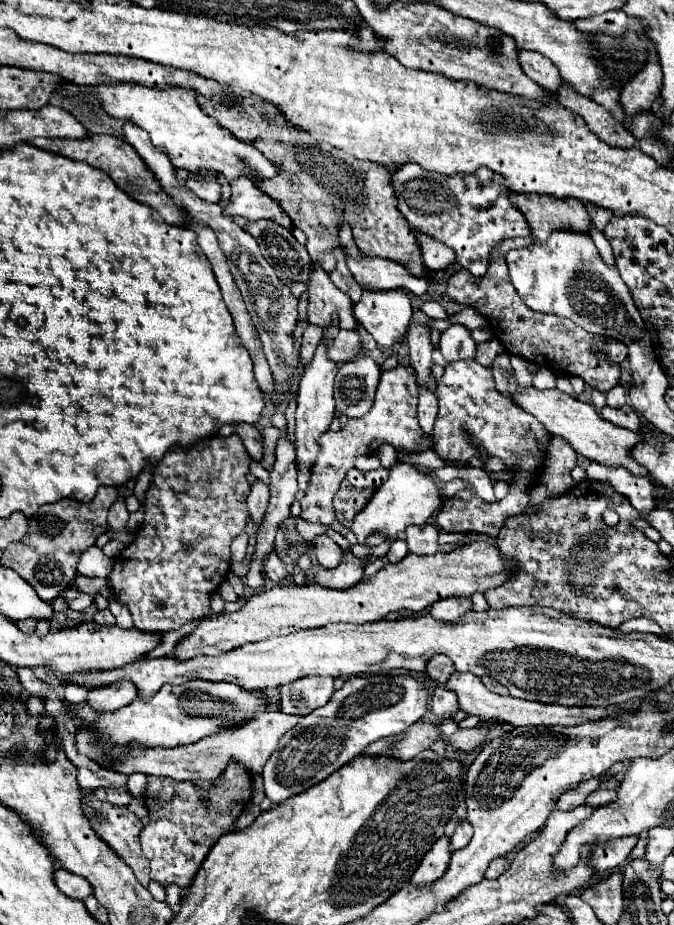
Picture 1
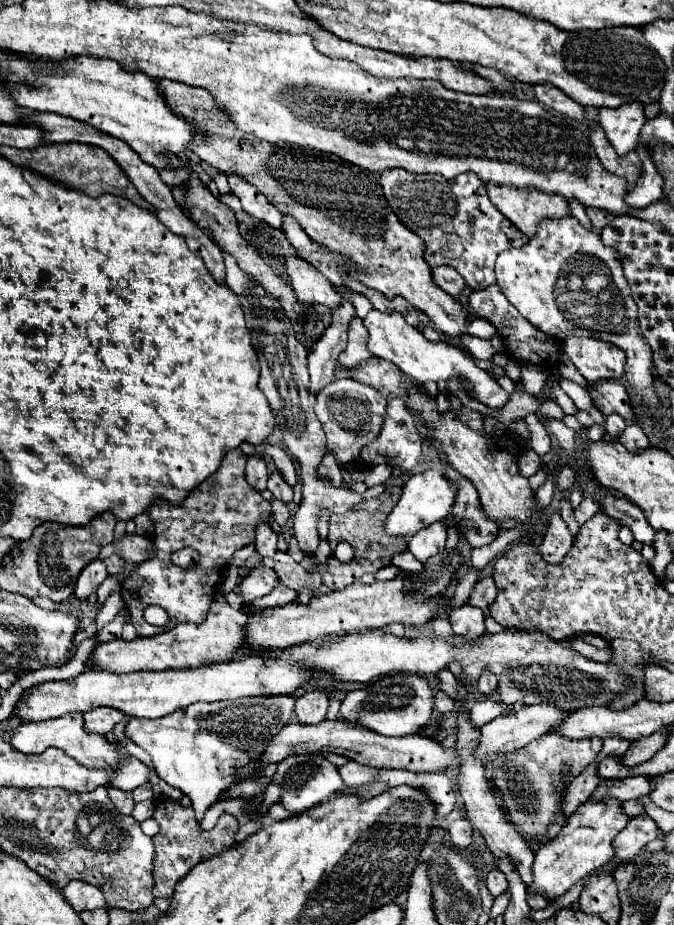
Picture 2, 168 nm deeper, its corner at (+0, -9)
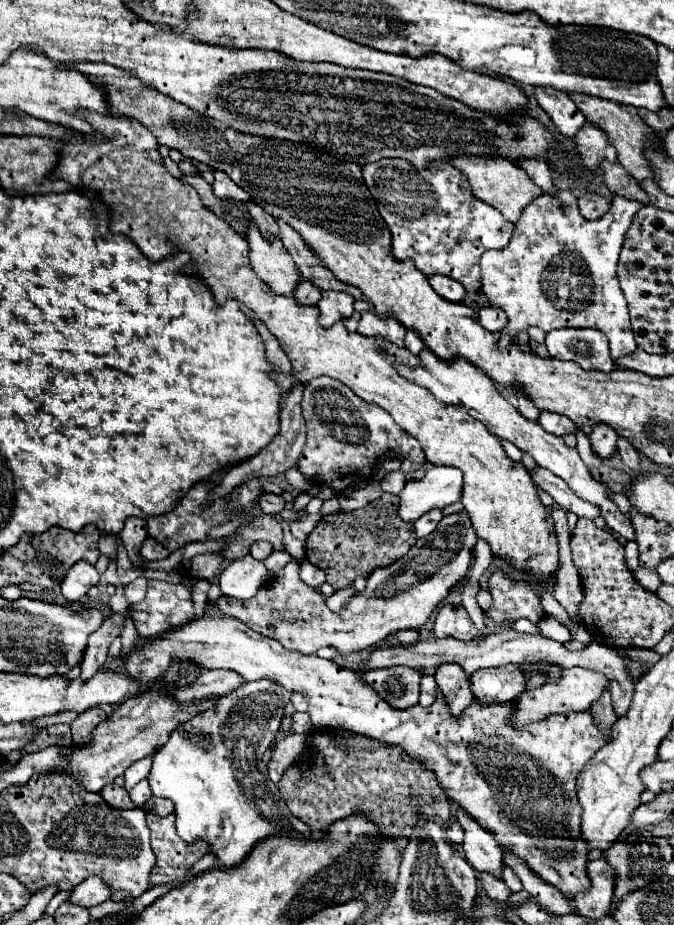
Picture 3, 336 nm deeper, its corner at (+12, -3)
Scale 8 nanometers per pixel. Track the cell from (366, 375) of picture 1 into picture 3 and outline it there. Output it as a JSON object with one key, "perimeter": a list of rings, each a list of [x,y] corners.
{"perimeter":[[[331,377],[311,379],[305,385],[301,405],[307,421],[307,443],[297,467],[305,479],[327,485],[333,493],[341,491],[341,479],[347,475],[361,475],[363,479],[369,479],[379,457],[387,453],[401,459],[403,473],[409,473],[425,463],[423,449],[415,437],[407,435],[385,409],[379,405],[369,405],[341,381]]]}

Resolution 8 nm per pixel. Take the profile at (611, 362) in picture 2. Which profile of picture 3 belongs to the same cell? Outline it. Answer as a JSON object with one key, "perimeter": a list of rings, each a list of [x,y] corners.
{"perimeter":[[[555,329],[545,337],[549,355],[561,361],[575,361],[585,371],[613,371],[615,361],[609,355],[605,333],[595,329]]]}

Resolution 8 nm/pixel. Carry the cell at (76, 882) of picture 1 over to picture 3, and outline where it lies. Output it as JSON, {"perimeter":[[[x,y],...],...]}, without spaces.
{"perimeter":[[[89,877],[87,881],[83,881],[73,889],[69,903],[75,903],[81,907],[93,907],[107,901],[109,897],[111,897],[111,889],[107,889],[107,885],[99,881],[99,877]]]}

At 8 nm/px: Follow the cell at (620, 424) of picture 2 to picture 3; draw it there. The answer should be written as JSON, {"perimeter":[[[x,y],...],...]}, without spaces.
{"perimeter":[[[595,425],[593,433],[589,435],[591,449],[599,459],[609,459],[617,451],[617,433],[609,425]]]}

